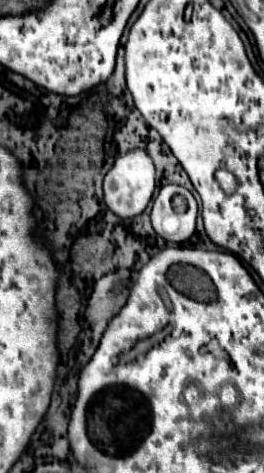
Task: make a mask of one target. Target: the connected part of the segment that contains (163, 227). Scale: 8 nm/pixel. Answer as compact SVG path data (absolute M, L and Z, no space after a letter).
M164 185L152 205L154 231L172 243L188 241L196 229L198 203L194 195L180 185Z

